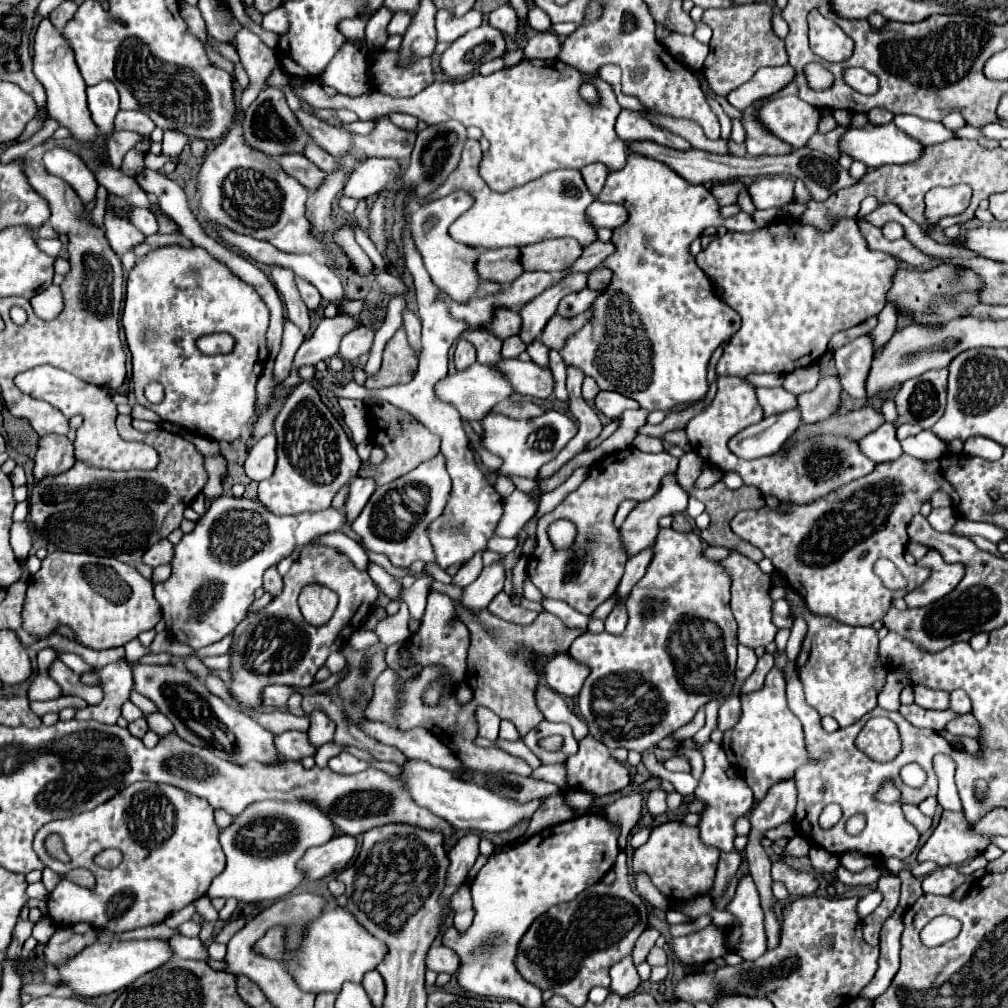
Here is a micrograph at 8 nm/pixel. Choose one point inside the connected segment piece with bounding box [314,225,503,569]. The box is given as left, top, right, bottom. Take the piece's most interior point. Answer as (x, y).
(474, 509)

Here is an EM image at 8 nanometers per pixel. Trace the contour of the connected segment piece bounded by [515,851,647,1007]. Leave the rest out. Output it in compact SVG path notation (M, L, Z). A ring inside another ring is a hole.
M623 851L619 853L617 863L615 863L615 875L617 875L617 879L613 885L597 883L597 885L585 889L583 893L579 893L577 899L563 903L563 905L555 905L549 911L545 911L541 917L537 917L537 921L533 921L533 925L529 927L525 937L521 937L519 947L517 947L517 957L515 957L517 971L523 975L523 979L535 983L543 991L551 989L555 995L563 995L575 1007L583 1007L587 1003L587 995L595 985L609 987L611 965L617 963L619 959L623 959L625 955L629 955L633 951L639 935L647 929L647 905L631 889L629 867L625 863Z

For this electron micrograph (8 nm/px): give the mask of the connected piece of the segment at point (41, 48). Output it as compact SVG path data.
M43 19L37 35L35 35L35 75L43 83L47 91L47 105L49 105L49 115L55 119L61 127L67 127L71 131L71 137L81 141L81 143L91 143L99 137L99 129L89 117L89 107L87 107L87 97L85 97L85 81L77 69L73 51L69 49L67 41L63 39L61 31L51 25L49 19Z

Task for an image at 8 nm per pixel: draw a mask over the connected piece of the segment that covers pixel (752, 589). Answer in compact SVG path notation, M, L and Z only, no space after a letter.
M731 551L727 559L719 561L719 565L723 565L731 577L731 609L739 623L739 643L751 649L769 645L779 631L771 621L771 607L773 607L773 601L769 597L769 587L773 587L771 575L763 573L757 563L753 563L751 559L747 559L737 551Z

